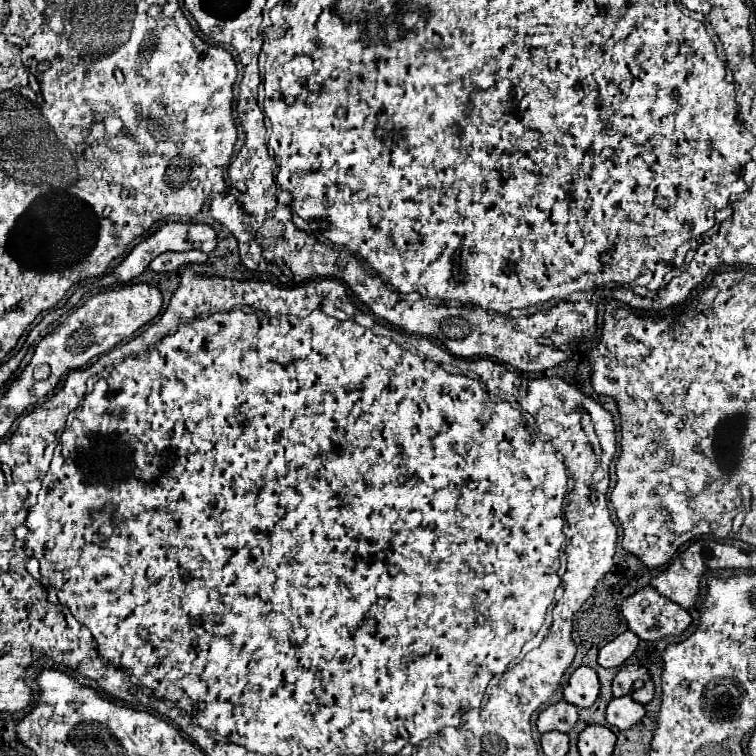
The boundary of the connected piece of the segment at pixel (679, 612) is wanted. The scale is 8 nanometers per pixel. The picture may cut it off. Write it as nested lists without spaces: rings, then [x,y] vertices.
[[[651,585],[637,589],[629,595],[621,613],[627,619],[627,625],[639,639],[655,641],[665,635],[679,635],[691,625],[691,615],[681,605],[659,595]]]

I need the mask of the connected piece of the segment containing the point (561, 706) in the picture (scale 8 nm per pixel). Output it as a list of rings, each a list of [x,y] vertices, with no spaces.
[[[559,701],[539,713],[537,729],[541,733],[547,733],[547,731],[569,733],[575,727],[577,719],[579,719],[579,709],[567,701]]]

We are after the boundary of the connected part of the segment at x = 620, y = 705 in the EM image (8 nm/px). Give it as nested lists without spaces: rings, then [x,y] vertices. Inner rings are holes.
[[[629,697],[611,699],[607,705],[607,721],[609,721],[609,725],[615,725],[619,729],[633,727],[637,721],[641,721],[643,715],[645,715],[643,705],[639,705],[637,701],[633,701]]]

